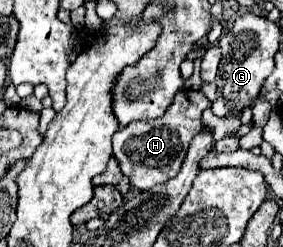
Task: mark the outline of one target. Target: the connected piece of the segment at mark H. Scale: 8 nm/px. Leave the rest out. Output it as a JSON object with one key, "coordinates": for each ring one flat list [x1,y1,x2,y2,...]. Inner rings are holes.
{"coordinates":[[182,89,182,93,174,97,170,109,166,109,166,113,160,119,136,121,136,123,126,125,124,129,118,129,118,133,114,133,112,137,114,157,118,159,122,173,130,177,130,183,136,189,146,191,178,175,190,141,204,129,202,111,208,107,210,107,210,101,206,99,202,91]]}

